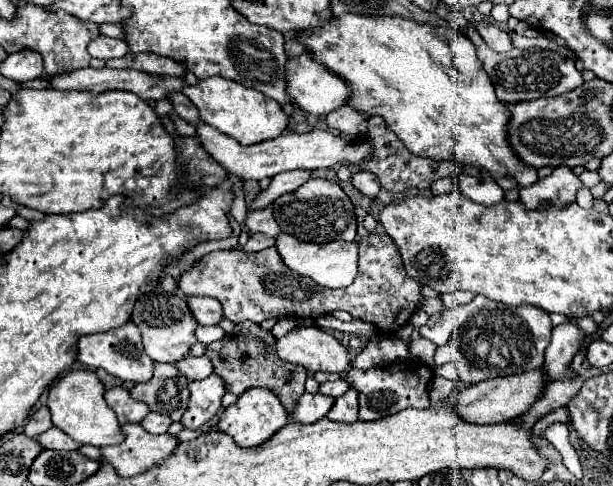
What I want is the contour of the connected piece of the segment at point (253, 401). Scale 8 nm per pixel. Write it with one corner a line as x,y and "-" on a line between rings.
249,389
239,397
239,401
231,407
227,407
217,423
217,427
231,435
241,447
259,447
265,441
269,441
279,429
283,429
289,423
289,413
283,409
281,401
267,389

